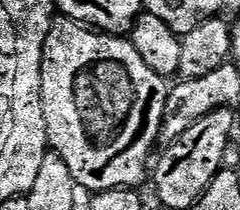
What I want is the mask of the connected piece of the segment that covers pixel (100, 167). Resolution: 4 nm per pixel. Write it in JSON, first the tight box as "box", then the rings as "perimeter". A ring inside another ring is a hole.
{"box":[41,16,170,192],"perimeter":[[[64,16],[58,17],[54,21],[53,27],[47,32],[47,40],[43,44],[43,60],[41,61],[41,107],[43,108],[43,120],[49,137],[49,150],[58,154],[63,160],[63,164],[67,164],[67,169],[71,172],[74,183],[82,191],[85,189],[89,190],[88,192],[96,192],[110,190],[111,188],[123,188],[124,186],[137,188],[140,187],[139,184],[144,178],[146,181],[147,170],[145,174],[145,165],[149,162],[149,153],[155,150],[157,146],[157,137],[161,135],[161,125],[167,108],[170,89],[170,83],[166,79],[161,78],[155,72],[151,72],[151,68],[147,68],[143,56],[139,56],[139,52],[128,37],[114,36],[109,32],[98,32],[96,29],[80,22],[74,22],[72,18]]]}

